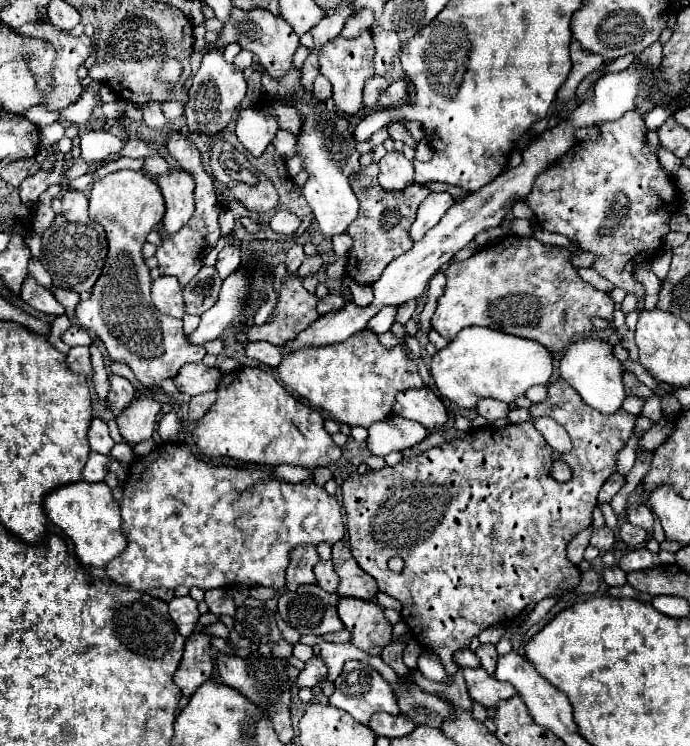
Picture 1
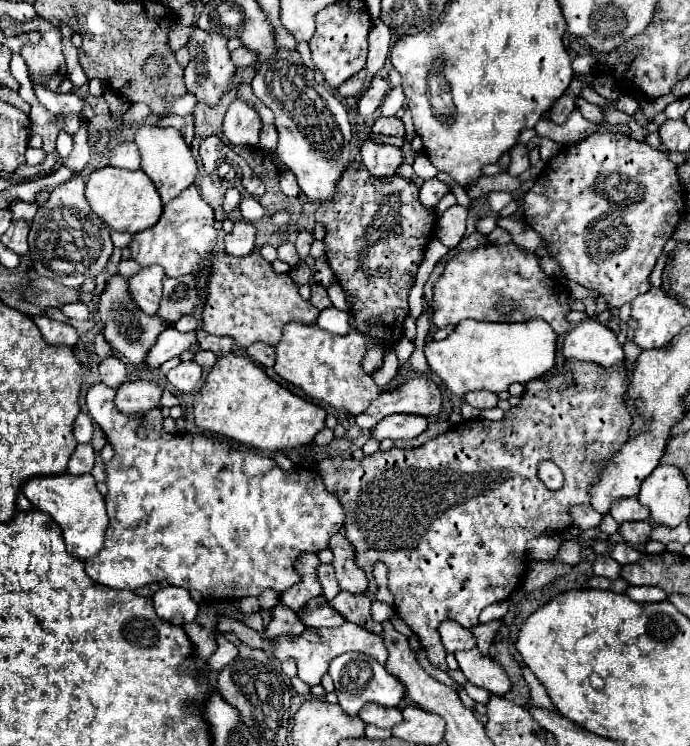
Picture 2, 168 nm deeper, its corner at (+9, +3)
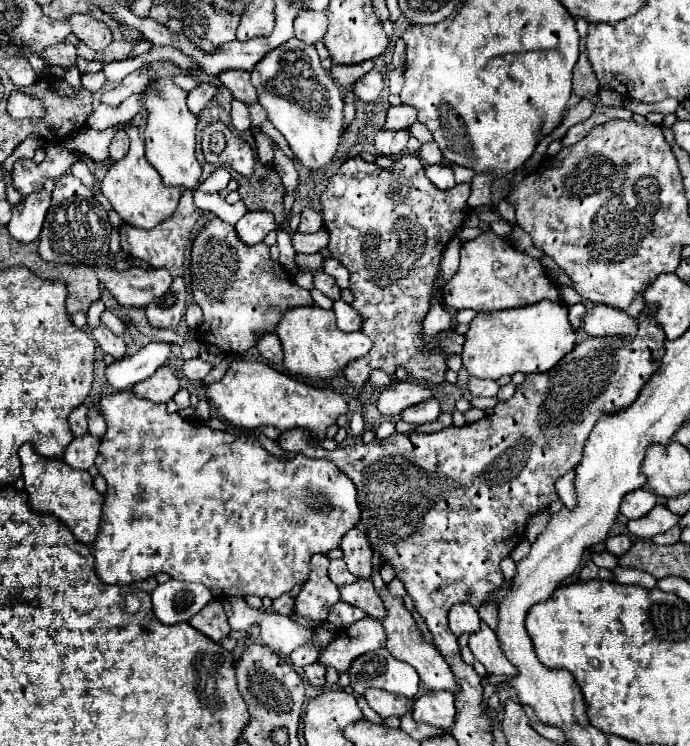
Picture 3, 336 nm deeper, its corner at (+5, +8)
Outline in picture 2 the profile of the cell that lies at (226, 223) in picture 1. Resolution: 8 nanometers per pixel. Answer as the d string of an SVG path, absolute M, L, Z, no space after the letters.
M196 275L184 277L164 277L164 297L160 301L158 315L176 323L182 315L192 315L200 303L200 291L196 285Z

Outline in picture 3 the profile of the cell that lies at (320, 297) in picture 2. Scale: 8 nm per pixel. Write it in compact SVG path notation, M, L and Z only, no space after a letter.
M318 270L318 272L314 274L314 288L320 290L322 294L326 294L326 296L332 298L332 300L338 300L338 298L340 298L340 292L342 292L342 290L338 288L336 280L334 280L332 276L324 274L322 270Z

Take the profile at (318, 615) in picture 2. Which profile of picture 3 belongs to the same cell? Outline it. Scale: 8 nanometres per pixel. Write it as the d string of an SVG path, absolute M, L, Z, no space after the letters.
M338 602L330 610L328 624L336 626L336 628L348 628L348 626L352 626L354 622L358 622L362 618L366 618L366 614L360 608L354 608L354 606L346 604L346 602Z

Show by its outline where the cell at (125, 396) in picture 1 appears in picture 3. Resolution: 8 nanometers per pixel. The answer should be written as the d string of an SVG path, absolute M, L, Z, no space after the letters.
M100 324L98 328L92 330L92 338L100 344L100 348L102 348L106 354L114 356L116 360L122 358L122 356L126 356L126 344L124 344L124 340L118 338L118 336L114 336L104 324Z

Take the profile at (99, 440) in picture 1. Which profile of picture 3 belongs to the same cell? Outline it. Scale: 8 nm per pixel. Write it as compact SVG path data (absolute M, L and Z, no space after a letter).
M80 404L78 408L74 408L68 416L68 424L70 424L70 430L74 436L84 436L88 430L86 430L86 412L88 408L84 404Z

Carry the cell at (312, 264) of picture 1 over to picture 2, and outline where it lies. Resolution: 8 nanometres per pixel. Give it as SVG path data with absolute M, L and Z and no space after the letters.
M300 231L300 233L298 233L298 239L296 239L296 251L298 251L298 255L300 255L300 261L306 261L306 259L308 259L312 241L314 241L312 233L308 233L308 231Z

